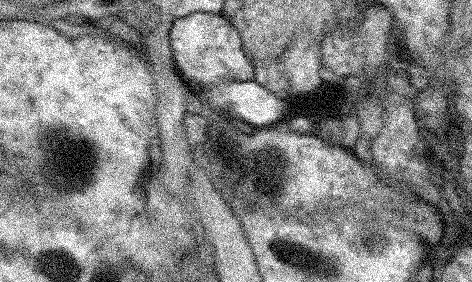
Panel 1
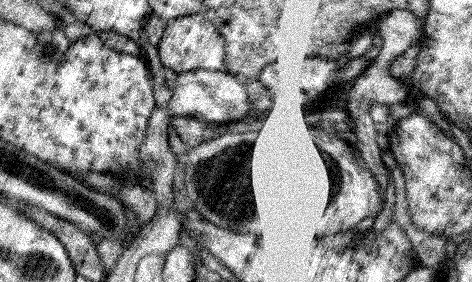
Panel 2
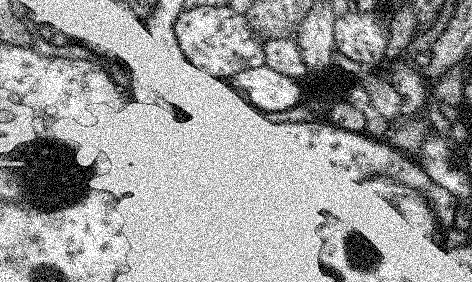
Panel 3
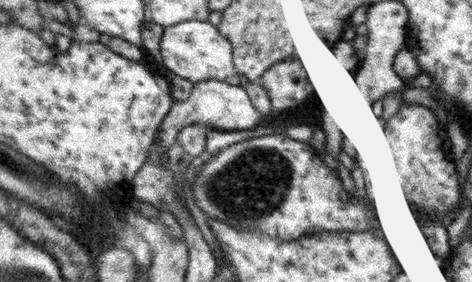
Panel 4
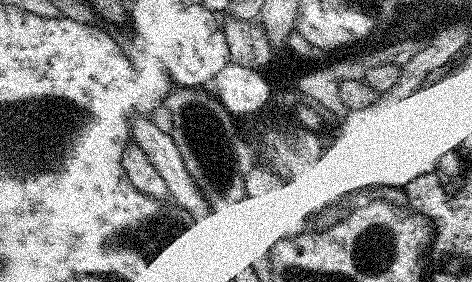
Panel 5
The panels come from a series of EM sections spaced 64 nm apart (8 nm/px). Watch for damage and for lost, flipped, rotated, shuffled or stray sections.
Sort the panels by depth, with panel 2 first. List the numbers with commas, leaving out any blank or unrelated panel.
2, 4, 1, 3, 5

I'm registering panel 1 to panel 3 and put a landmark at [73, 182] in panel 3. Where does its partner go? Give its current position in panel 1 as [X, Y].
[84, 168]

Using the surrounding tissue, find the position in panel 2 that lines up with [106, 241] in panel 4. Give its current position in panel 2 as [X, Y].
[101, 232]

